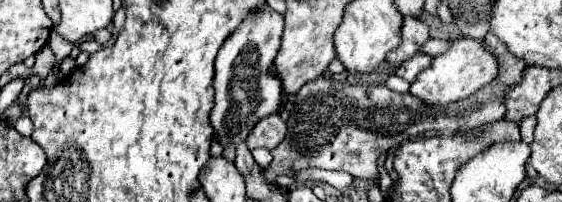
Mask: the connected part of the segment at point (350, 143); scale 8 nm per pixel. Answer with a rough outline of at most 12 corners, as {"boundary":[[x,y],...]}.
{"boundary":[[491,33],[499,76],[447,110],[383,84],[323,76],[295,96],[263,170],[349,172],[435,130],[501,120],[527,64]]}

